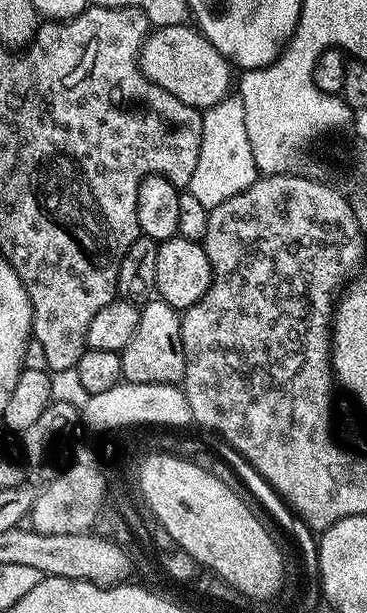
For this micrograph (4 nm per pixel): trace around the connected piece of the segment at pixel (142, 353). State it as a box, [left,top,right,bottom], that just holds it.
[122,298,185,384]

